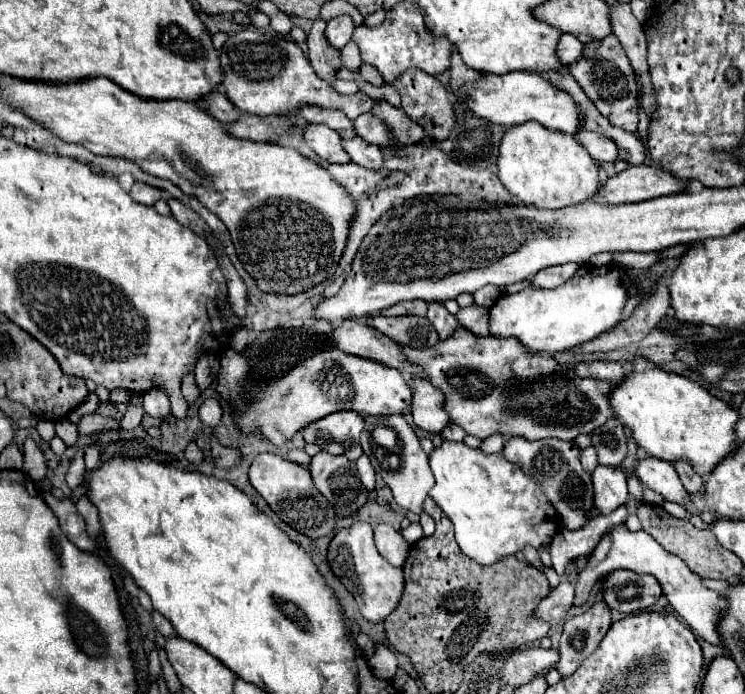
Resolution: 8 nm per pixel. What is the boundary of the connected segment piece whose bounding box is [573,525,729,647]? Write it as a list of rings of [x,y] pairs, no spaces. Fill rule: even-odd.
[[[617,525],[615,529],[611,529],[607,535],[603,535],[603,539],[599,541],[599,545],[595,547],[589,563],[583,567],[583,571],[579,571],[577,575],[577,583],[575,583],[575,607],[581,607],[589,601],[591,589],[595,585],[595,581],[611,571],[617,569],[629,569],[635,573],[651,573],[657,577],[657,581],[663,587],[663,595],[669,599],[669,603],[675,607],[675,611],[687,621],[687,625],[705,641],[713,643],[713,645],[721,645],[721,635],[717,631],[721,615],[729,609],[727,605],[727,597],[721,593],[715,593],[711,589],[707,589],[701,581],[701,577],[697,577],[679,557],[669,555],[649,533],[645,531],[629,531],[625,525]]]

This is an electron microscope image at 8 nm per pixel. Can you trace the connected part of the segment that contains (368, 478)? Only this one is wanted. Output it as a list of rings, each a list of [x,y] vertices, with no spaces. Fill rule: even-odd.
[[[363,454],[356,461],[357,472],[364,487],[371,487],[369,491],[373,491],[376,487],[376,473],[371,465],[371,461],[367,455]]]

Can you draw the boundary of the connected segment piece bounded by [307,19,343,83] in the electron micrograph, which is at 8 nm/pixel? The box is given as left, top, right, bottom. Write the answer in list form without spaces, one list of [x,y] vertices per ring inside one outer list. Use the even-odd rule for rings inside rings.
[[[323,19],[313,21],[313,27],[307,35],[307,47],[309,47],[309,61],[315,73],[321,75],[321,79],[325,79],[327,83],[333,83],[343,63],[341,63],[341,51],[333,49],[333,45],[325,39],[325,27],[327,21]]]

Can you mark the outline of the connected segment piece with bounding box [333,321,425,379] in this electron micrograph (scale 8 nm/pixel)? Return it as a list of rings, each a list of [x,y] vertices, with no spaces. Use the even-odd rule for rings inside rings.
[[[343,321],[343,325],[333,331],[333,343],[345,353],[379,361],[387,367],[403,371],[407,377],[425,379],[425,371],[421,371],[419,367],[409,367],[409,363],[401,359],[401,347],[371,325]]]

